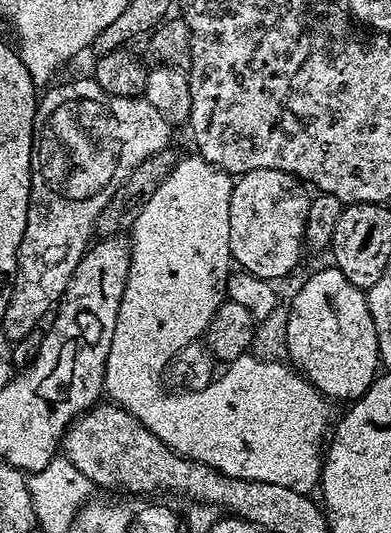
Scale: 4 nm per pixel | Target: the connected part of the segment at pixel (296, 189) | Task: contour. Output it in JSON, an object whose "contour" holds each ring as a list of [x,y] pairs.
{"contour":[[[255,169],[233,184],[229,206],[229,254],[242,272],[266,281],[289,275],[301,259],[311,195],[306,184],[279,169]]]}

